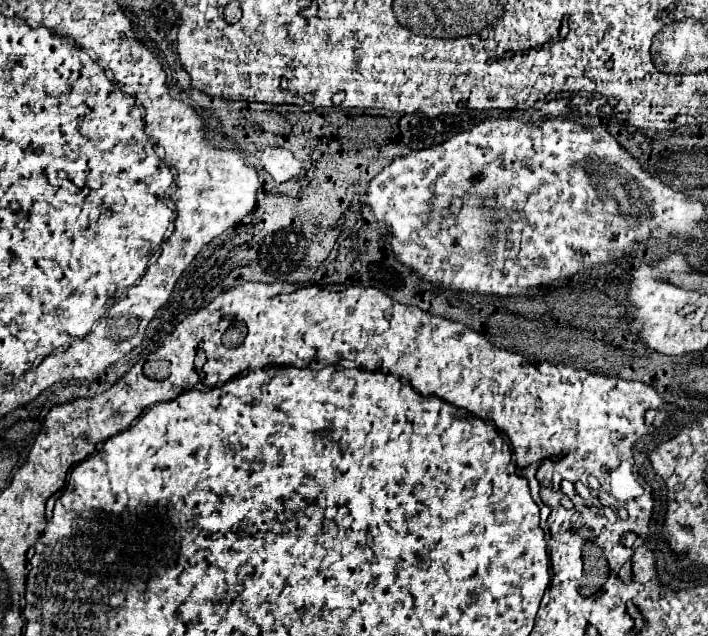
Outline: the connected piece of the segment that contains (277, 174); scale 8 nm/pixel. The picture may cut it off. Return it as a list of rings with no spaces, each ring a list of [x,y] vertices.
[[[266,148],[262,154],[262,166],[276,184],[282,184],[300,174],[300,162],[284,148]]]

